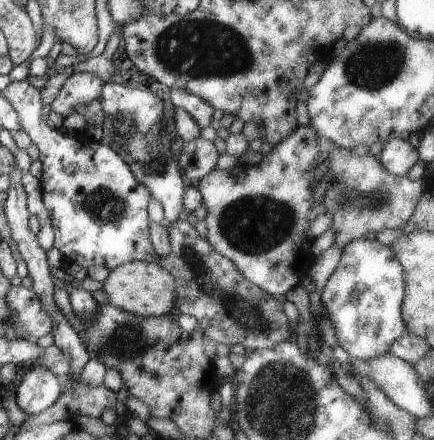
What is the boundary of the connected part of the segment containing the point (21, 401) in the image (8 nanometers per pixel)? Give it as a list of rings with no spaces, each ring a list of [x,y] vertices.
[[[38,365],[28,369],[15,386],[16,404],[27,415],[41,413],[60,396],[63,379]]]

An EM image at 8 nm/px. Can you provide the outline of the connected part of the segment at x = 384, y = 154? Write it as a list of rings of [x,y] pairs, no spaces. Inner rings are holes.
[[[396,137],[383,146],[379,161],[390,174],[404,177],[418,159],[417,148],[410,141]]]

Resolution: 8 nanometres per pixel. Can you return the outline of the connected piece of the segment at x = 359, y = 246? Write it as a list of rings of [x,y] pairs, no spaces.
[[[376,239],[351,240],[343,246],[342,256],[336,270],[326,281],[320,294],[323,307],[335,328],[340,348],[348,352],[350,359],[369,361],[377,356],[389,352],[394,341],[408,334],[407,324],[404,322],[401,306],[406,292],[406,281],[403,266],[390,245],[379,243]]]

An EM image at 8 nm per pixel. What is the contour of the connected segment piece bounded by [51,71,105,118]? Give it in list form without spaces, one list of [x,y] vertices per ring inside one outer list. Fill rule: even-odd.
[[[76,71],[64,82],[59,95],[51,103],[51,110],[66,118],[78,105],[100,99],[104,84],[101,76],[92,71]]]

